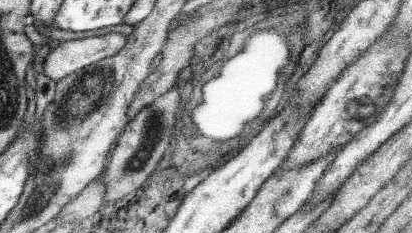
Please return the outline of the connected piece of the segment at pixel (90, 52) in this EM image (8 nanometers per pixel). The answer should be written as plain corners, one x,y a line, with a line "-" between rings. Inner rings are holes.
110,32
101,36
61,41
45,58
43,73
57,81
86,65
119,53
127,40
124,34

